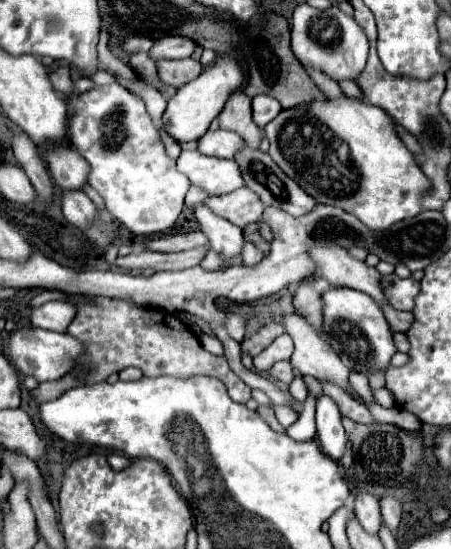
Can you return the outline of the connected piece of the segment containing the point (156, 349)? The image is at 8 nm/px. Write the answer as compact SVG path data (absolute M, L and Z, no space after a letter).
M90 298L92 304L80 304L78 314L68 326L68 334L82 340L86 352L78 360L78 364L92 364L94 370L86 376L84 384L102 382L110 374L120 372L128 366L140 368L146 376L162 376L170 374L176 378L188 378L194 374L214 376L224 382L230 398L234 402L244 404L250 398L250 386L246 386L230 368L224 356L214 356L206 352L192 330L178 322L172 314L134 306L126 300L112 300L112 298Z

